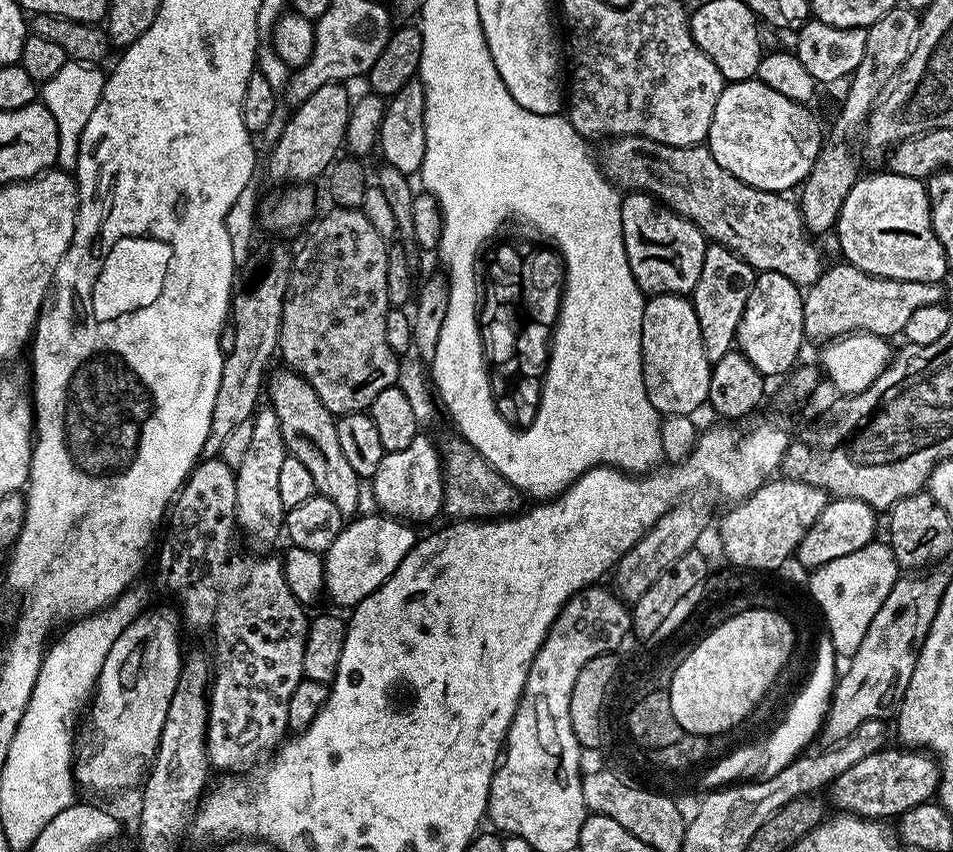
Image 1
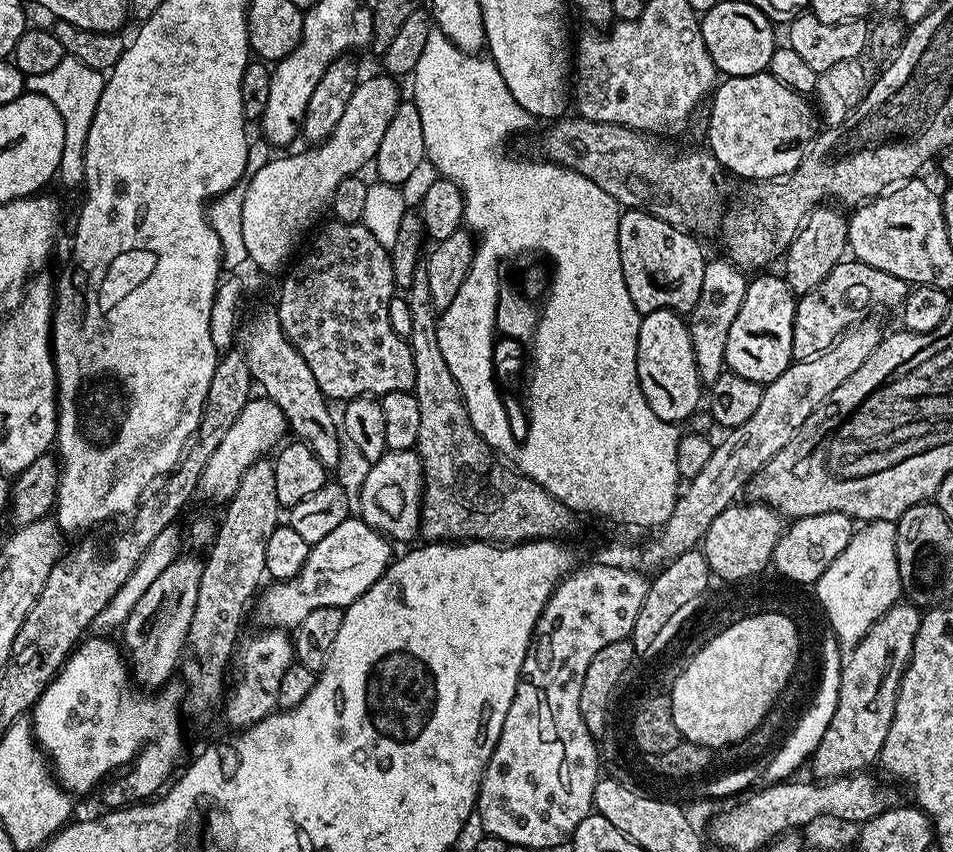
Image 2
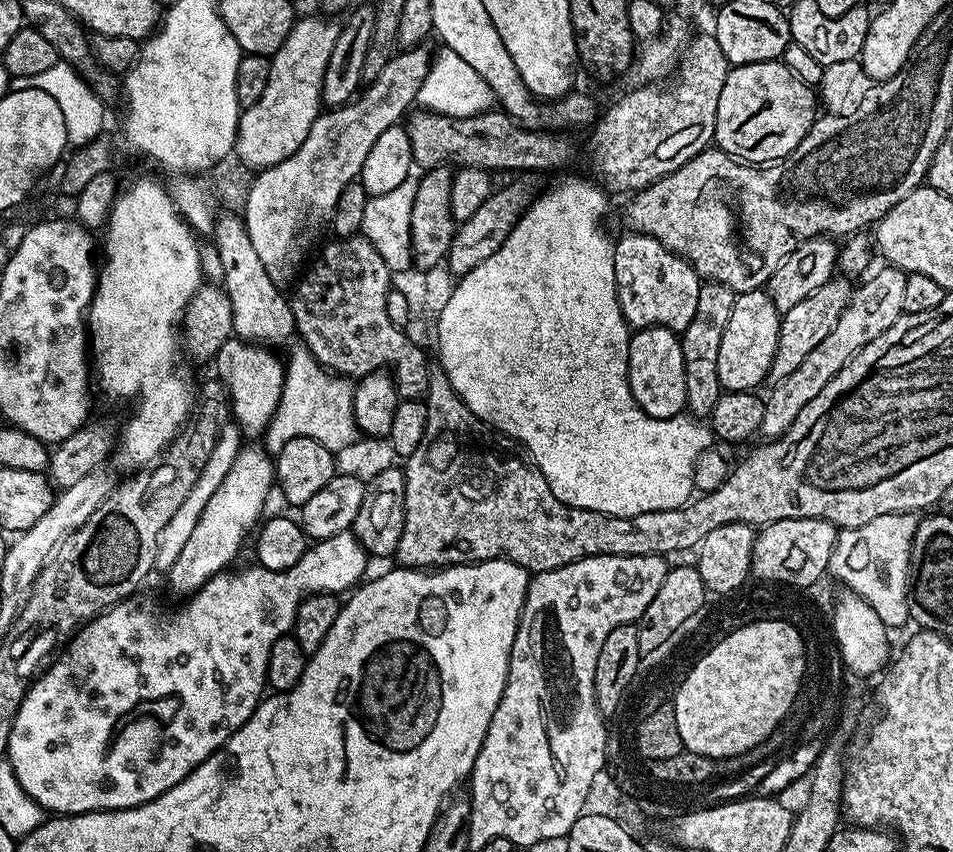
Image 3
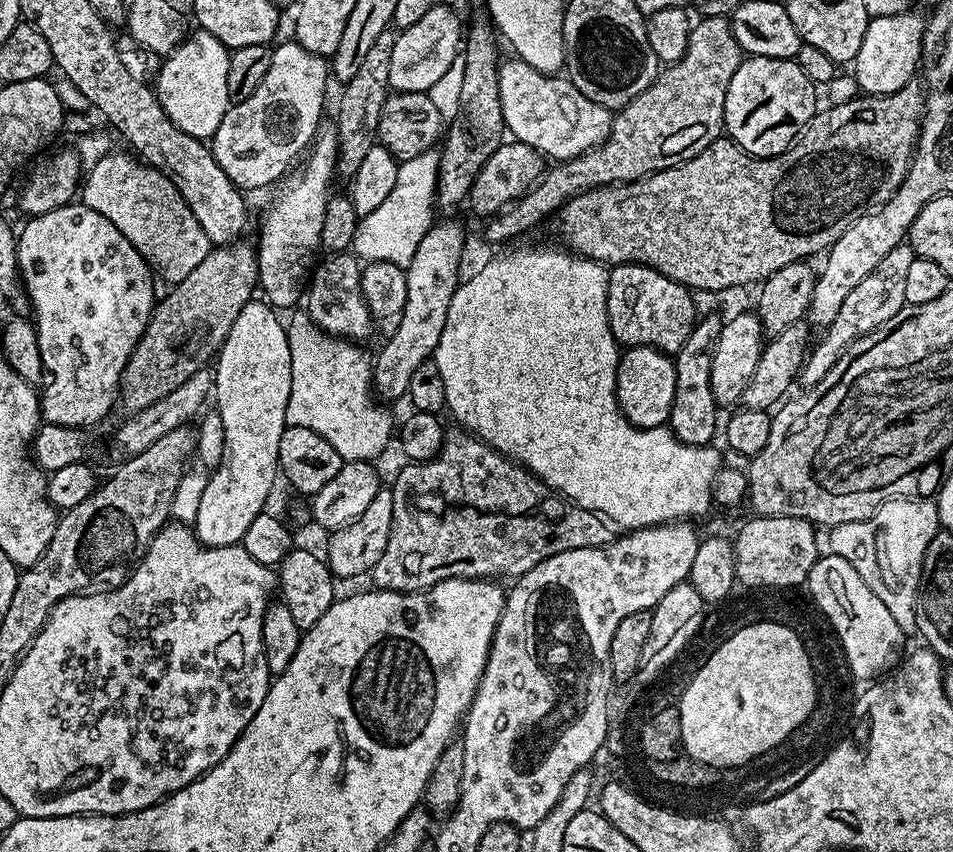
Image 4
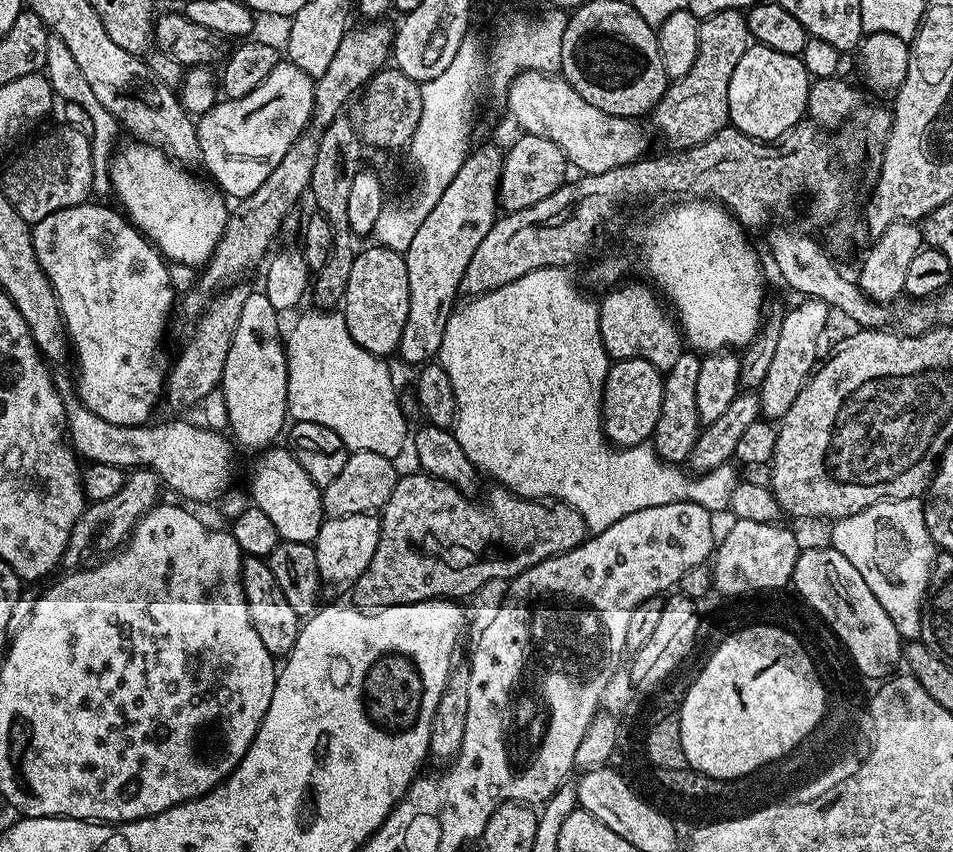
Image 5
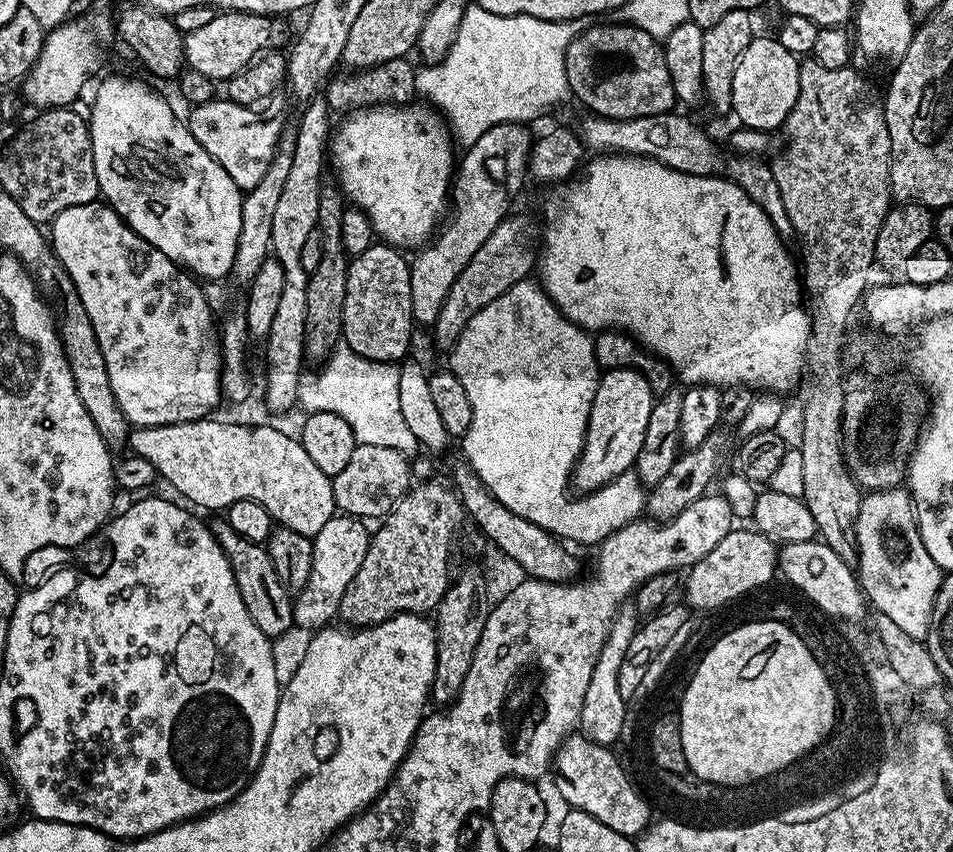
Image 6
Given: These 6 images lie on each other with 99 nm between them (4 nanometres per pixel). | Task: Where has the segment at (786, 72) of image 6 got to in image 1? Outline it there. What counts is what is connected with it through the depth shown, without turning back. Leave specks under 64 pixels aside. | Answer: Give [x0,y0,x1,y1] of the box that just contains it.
[706,79,822,193]

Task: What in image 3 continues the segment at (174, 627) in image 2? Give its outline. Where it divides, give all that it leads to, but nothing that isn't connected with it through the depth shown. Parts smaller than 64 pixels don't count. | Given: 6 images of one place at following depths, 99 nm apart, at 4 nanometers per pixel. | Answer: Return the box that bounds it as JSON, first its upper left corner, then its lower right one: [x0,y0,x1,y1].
[166,446,274,598]

